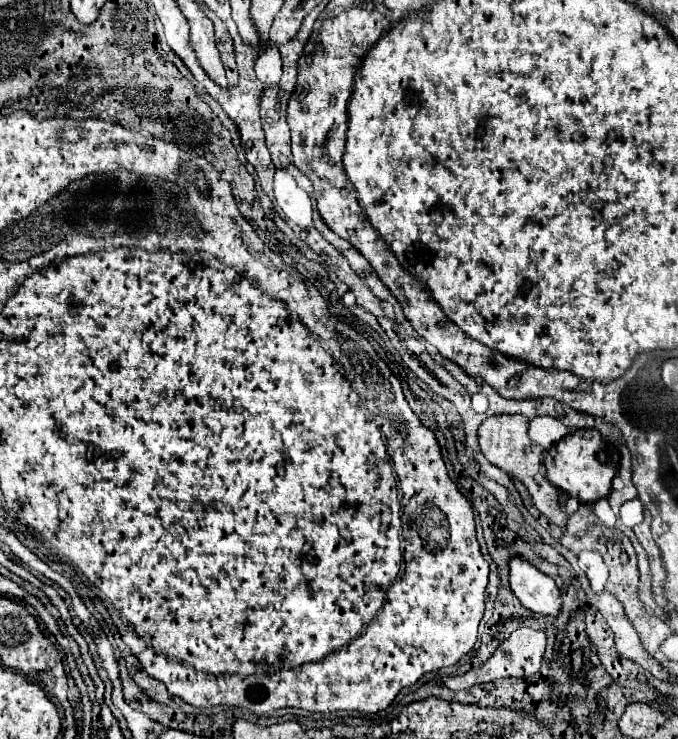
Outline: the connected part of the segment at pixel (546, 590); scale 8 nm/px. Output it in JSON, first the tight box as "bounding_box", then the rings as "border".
{"bounding_box":[510,557,562,617],"border":[[[522,557],[510,559],[510,587],[528,611],[544,617],[560,615],[562,595],[554,579]]]}

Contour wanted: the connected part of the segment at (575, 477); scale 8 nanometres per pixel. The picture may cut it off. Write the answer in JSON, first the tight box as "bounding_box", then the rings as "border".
{"bounding_box":[544,429,618,503],"border":[[[578,429],[560,439],[556,447],[548,449],[544,457],[548,481],[566,495],[580,499],[580,503],[596,503],[610,493],[612,477],[618,473],[618,449],[608,443],[596,429]]]}

